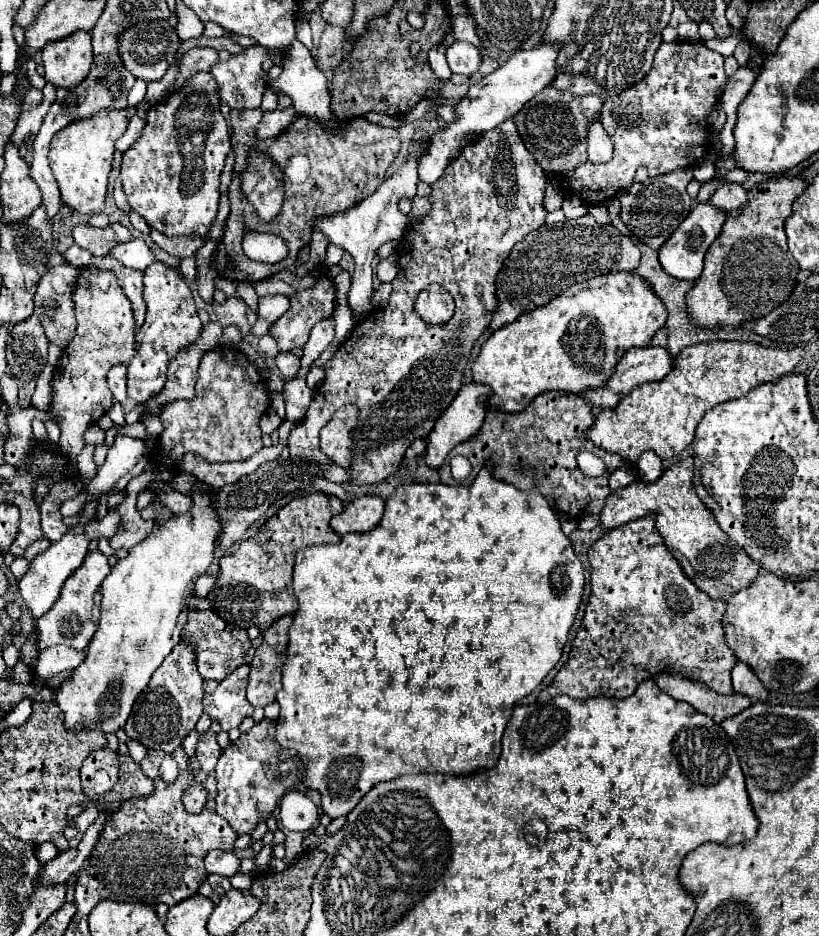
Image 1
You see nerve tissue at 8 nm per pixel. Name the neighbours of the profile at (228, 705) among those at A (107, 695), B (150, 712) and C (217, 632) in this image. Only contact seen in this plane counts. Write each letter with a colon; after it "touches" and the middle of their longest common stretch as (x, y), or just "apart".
A: apart
B: touches (202, 703)
C: touches (233, 670)

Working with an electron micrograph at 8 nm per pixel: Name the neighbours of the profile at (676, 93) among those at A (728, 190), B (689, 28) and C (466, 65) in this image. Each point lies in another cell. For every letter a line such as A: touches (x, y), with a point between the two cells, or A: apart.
A: apart
B: touches (689, 40)
C: apart

